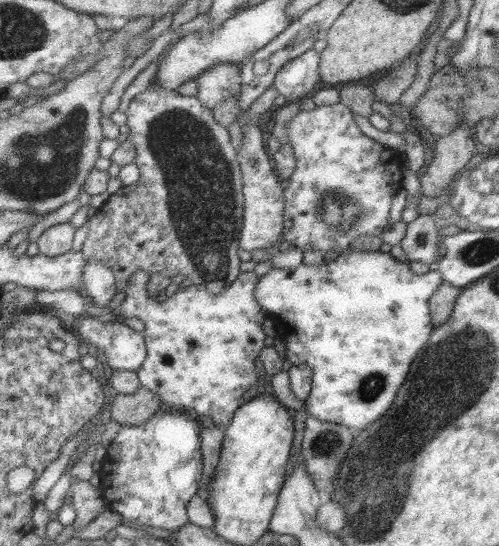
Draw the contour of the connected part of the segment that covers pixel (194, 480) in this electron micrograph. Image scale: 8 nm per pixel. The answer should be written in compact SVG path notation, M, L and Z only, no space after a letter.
M156 412L140 426L121 426L114 440L105 448L102 462L96 465L100 475L98 488L106 500L106 506L117 512L128 522L142 526L176 530L189 522L186 505L197 494L202 476L200 446L201 426L194 419L187 418L184 412Z

